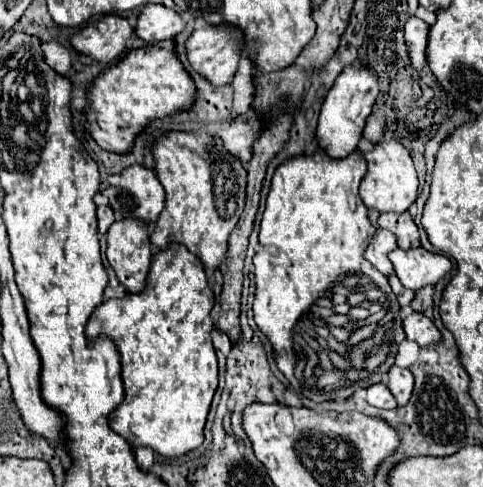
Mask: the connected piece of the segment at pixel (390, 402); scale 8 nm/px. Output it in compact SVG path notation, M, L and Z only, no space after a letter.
M377 382L367 390L367 402L377 408L387 408L387 410L397 408L397 402L393 394L389 394L389 388L385 386L385 382Z

